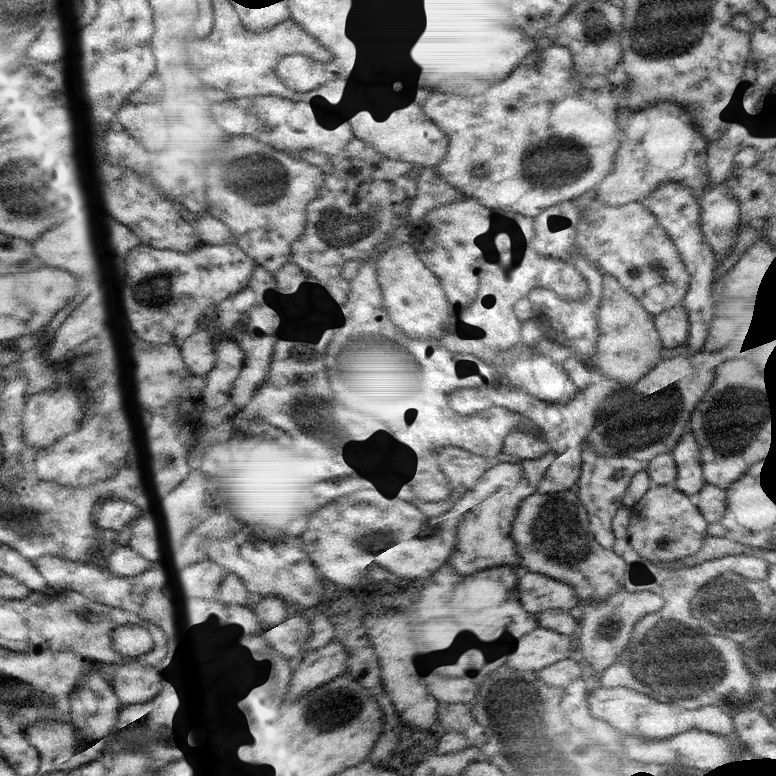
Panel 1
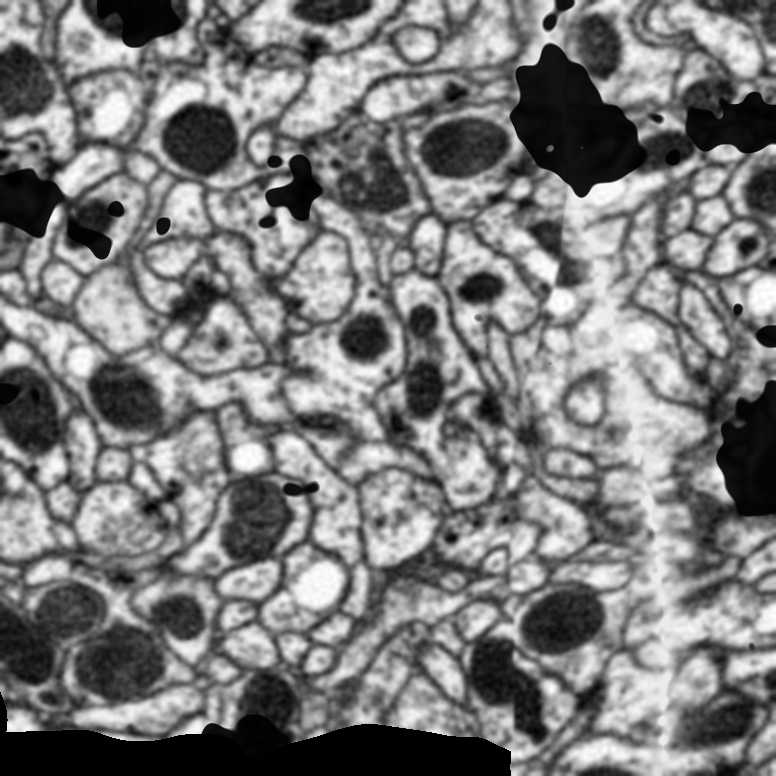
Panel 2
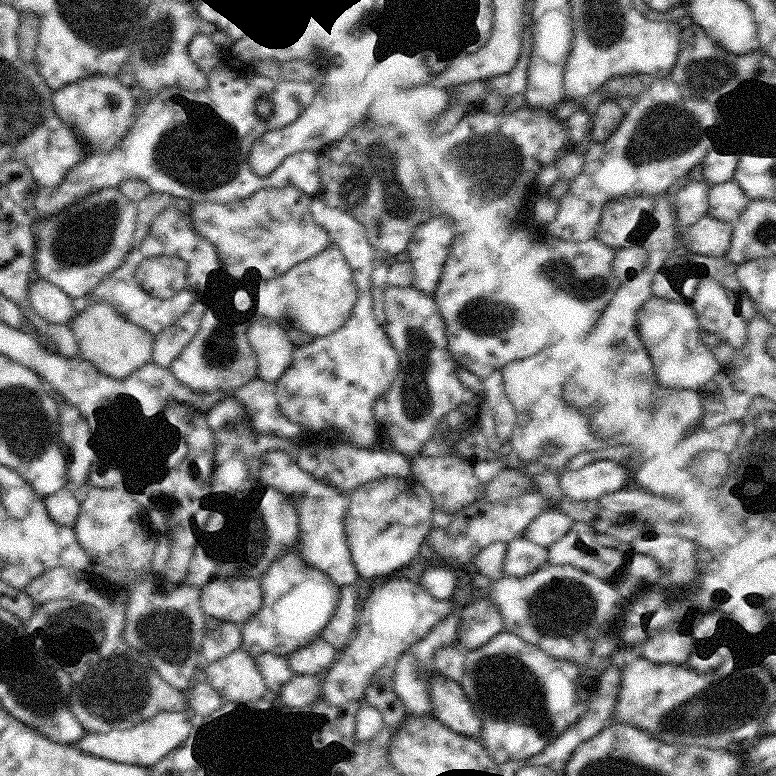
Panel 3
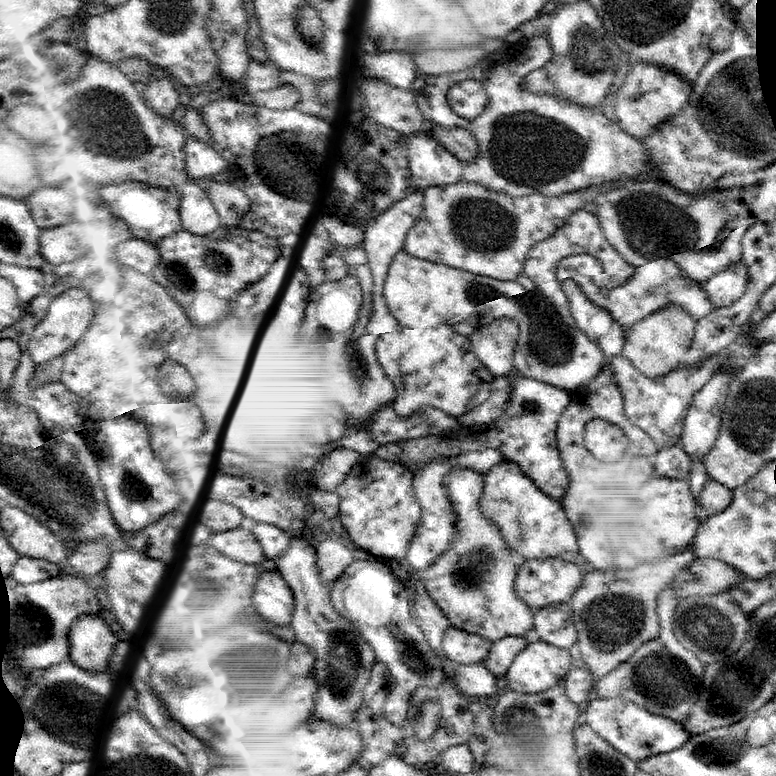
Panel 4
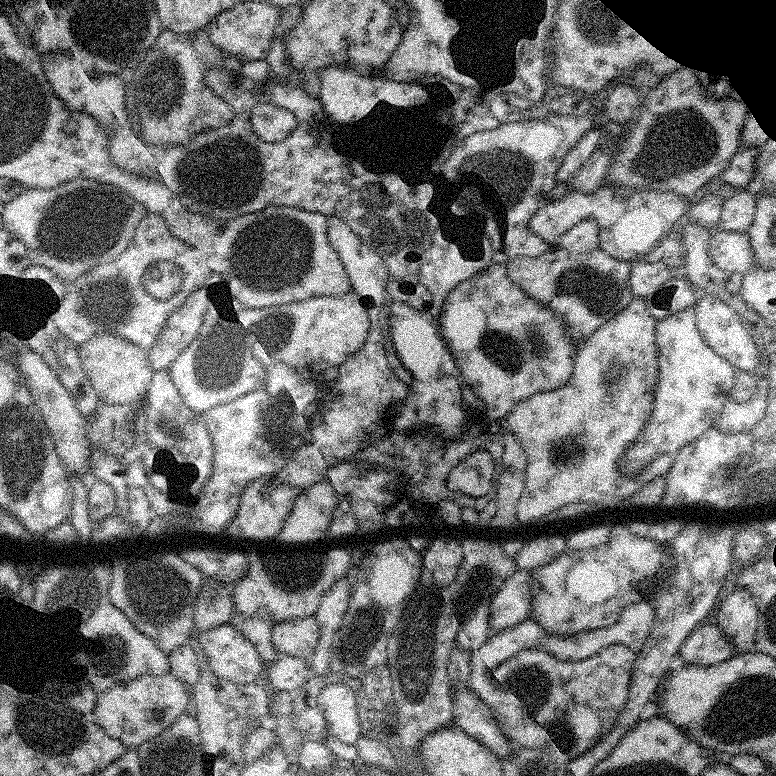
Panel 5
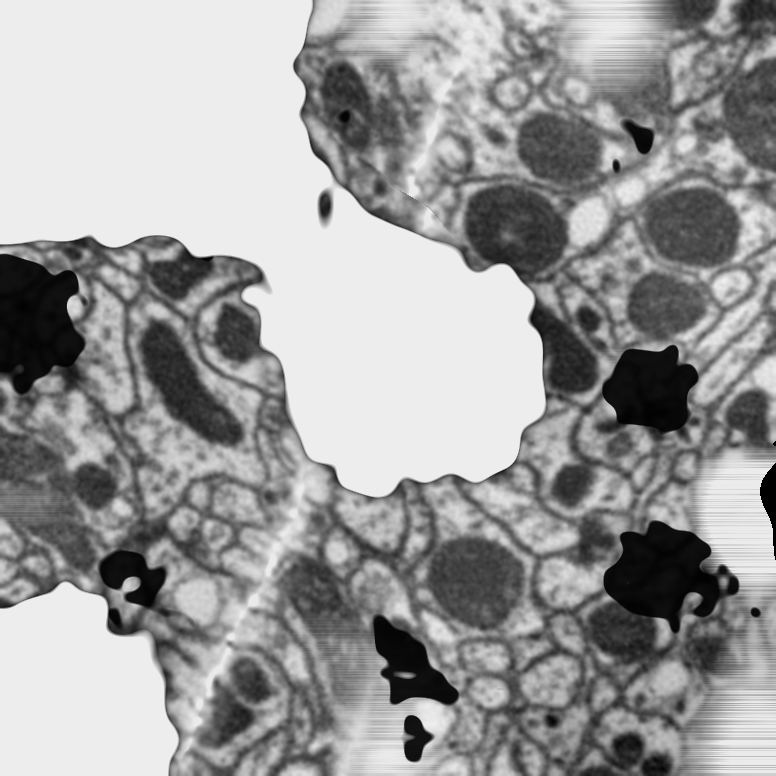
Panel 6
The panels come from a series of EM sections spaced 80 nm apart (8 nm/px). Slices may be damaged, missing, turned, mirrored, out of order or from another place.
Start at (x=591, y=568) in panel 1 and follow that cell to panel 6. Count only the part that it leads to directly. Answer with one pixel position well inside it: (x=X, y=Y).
(x=507, y=491)

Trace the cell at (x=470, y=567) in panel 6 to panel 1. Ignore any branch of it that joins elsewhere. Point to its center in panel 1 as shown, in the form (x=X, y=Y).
(x=486, y=601)

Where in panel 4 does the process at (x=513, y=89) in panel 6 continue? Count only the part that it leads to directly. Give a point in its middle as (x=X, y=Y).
(x=469, y=100)

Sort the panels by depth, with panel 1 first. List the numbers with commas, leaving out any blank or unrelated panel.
1, 2, 3, 4, 5, 6

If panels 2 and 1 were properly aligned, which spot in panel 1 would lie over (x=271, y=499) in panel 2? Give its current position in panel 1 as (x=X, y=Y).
(x=545, y=515)

